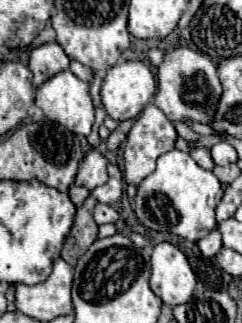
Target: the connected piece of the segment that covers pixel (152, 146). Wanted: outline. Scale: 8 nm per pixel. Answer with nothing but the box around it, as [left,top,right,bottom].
[123,103,177,186]

